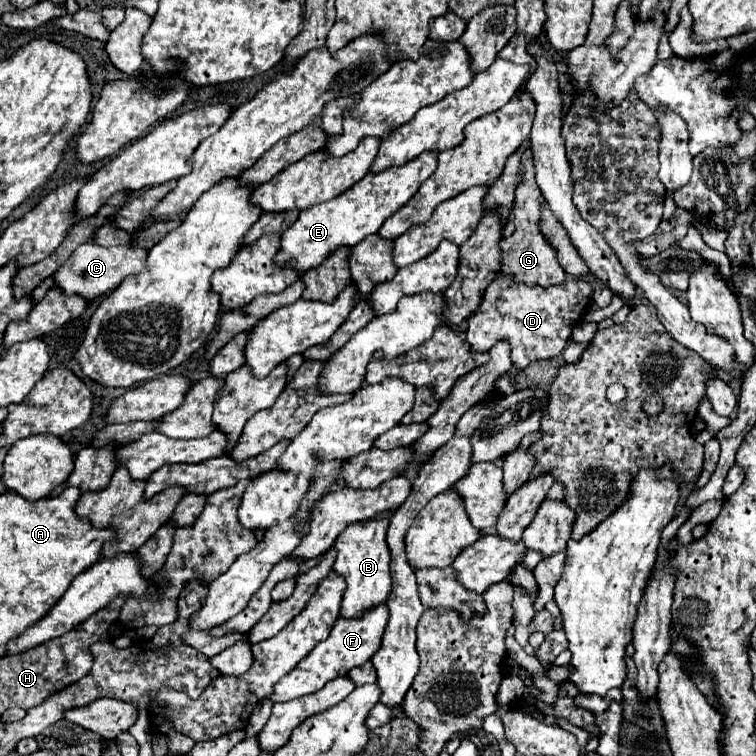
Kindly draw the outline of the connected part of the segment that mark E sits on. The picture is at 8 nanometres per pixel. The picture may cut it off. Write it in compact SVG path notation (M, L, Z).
M423 153L401 167L385 169L383 173L367 173L363 181L355 183L339 197L301 211L299 219L281 235L281 247L277 251L275 263L279 267L291 263L297 273L305 273L321 265L335 249L361 243L367 235L377 233L383 221L399 211L417 193L421 183L433 175L435 167L437 153Z

